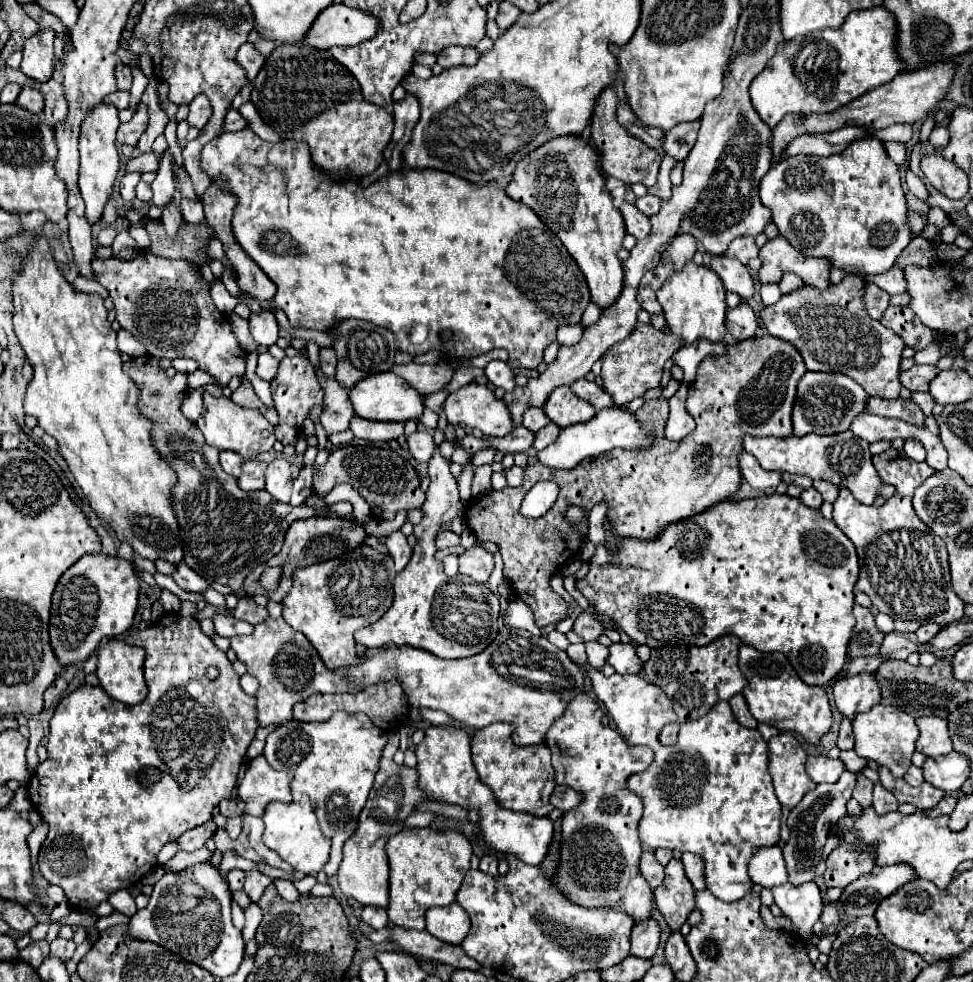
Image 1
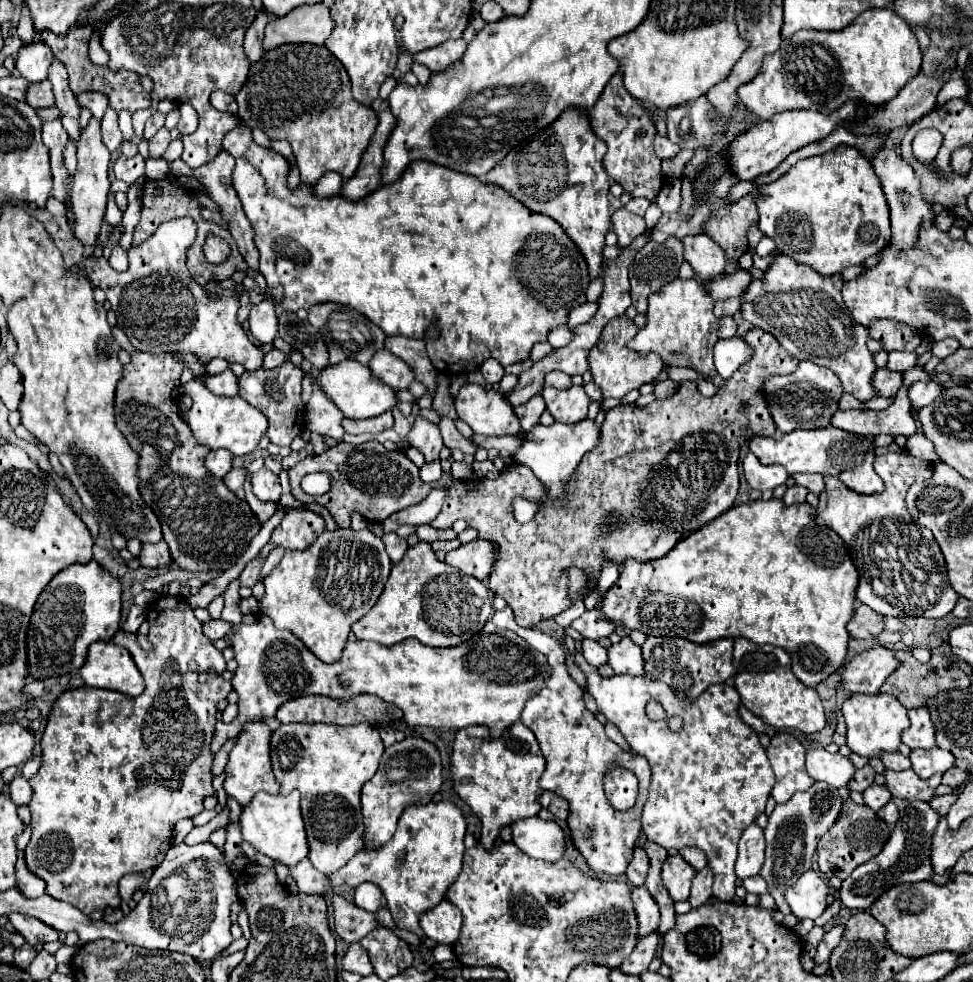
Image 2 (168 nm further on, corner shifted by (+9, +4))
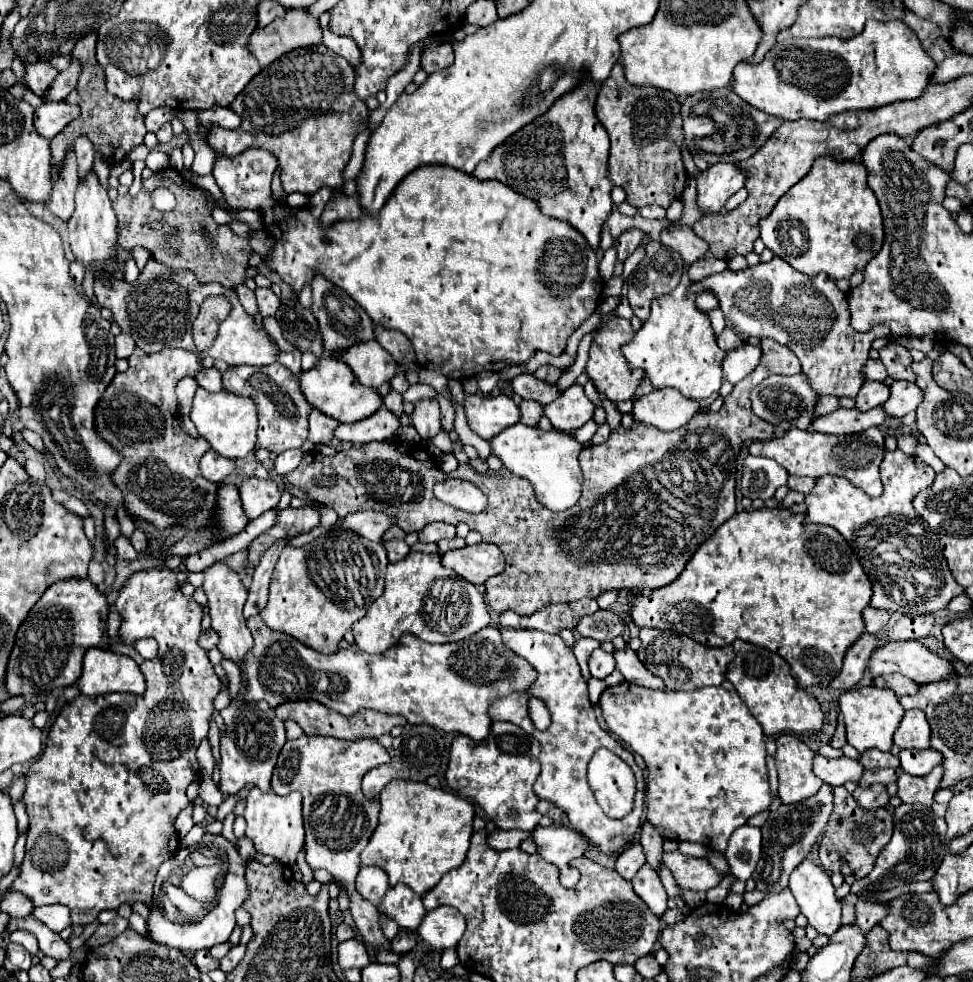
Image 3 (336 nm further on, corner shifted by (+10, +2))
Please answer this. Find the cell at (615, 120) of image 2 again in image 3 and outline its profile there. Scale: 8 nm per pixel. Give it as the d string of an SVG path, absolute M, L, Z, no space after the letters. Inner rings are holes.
M616 62L610 78L598 88L596 116L606 128L612 144L608 160L610 180L626 192L626 202L636 208L648 204L668 208L668 204L682 194L686 182L686 168L680 156L680 146L684 144L680 100L666 90L630 86L624 78L622 64Z

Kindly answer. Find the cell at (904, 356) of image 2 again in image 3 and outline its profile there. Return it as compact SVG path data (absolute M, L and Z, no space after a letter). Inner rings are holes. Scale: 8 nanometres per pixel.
M868 360L866 362L866 368L864 368L864 374L866 374L866 380L884 382L886 368L884 368L884 364L880 364L880 360Z

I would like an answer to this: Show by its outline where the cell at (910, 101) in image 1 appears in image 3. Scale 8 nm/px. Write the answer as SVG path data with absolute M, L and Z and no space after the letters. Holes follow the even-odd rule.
M718 162L700 170L698 182L698 206L706 214L716 214L722 210L724 202L744 186L744 176L738 162Z

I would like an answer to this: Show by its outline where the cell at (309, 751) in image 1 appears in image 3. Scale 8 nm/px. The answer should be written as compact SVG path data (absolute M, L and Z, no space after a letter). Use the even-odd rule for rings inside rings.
M300 736L296 740L286 740L286 744L278 756L274 776L272 776L272 790L276 794L290 794L292 790L298 790L302 794L304 828L306 828L306 846L304 846L306 862L312 870L320 870L320 868L328 870L334 878L338 878L346 886L346 890L350 894L350 914L356 922L360 936L364 938L364 944L368 944L374 952L380 952L380 950L392 952L392 948L390 948L390 940L382 932L382 926L378 920L378 908L374 904L368 904L354 890L354 878L360 870L360 852L368 844L368 840L378 824L378 812L380 812L378 802L368 802L364 798L364 794L360 790L360 782L370 768L376 768L386 762L390 762L390 754L378 740L348 740L346 742L346 740L338 740L332 736Z

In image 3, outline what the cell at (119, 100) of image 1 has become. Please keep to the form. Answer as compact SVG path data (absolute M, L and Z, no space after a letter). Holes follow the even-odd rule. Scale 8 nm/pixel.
M44 102L34 114L34 128L38 128L38 134L44 138L52 140L70 120L76 120L76 116L78 106L70 106L66 102Z

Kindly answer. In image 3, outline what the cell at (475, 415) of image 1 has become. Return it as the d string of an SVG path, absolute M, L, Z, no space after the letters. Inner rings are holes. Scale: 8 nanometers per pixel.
M464 394L466 420L472 432L484 440L492 440L498 432L514 426L520 420L520 410L510 396L480 396Z

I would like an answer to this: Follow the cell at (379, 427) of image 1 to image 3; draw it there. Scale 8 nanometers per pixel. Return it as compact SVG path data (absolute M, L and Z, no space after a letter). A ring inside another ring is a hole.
M384 406L374 412L372 416L360 420L360 422L352 422L352 424L338 424L338 428L334 430L334 436L342 442L352 442L352 444L366 444L366 442L374 442L374 440L386 440L392 438L392 434L400 428L398 418L386 410Z

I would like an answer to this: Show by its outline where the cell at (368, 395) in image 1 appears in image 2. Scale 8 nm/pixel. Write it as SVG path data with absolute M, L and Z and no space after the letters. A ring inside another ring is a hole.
M349 360L349 362L339 362L339 364L331 364L323 368L323 372L319 372L317 376L317 384L325 392L325 396L331 398L331 402L345 414L345 418L353 418L353 420L373 418L391 410L397 404L395 392L383 386L383 382L379 382L371 374L371 370L359 362Z

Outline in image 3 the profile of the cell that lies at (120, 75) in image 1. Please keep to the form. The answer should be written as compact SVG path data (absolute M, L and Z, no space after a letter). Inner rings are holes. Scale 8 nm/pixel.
M90 32L90 48L80 42L74 46L74 50L70 54L72 58L76 58L82 64L82 68L90 68L90 72L80 72L80 78L78 78L74 92L70 92L70 96L66 96L66 100L64 100L68 104L78 104L82 114L74 122L70 122L56 138L52 138L52 144L50 144L50 148L52 148L52 174L56 174L62 158L64 158L66 148L70 148L74 144L76 136L80 136L80 134L84 134L92 140L94 148L98 152L102 152L104 160L108 164L118 164L126 158L130 148L142 144L142 138L148 132L144 126L144 116L138 112L138 100L118 100L118 96L108 94L108 90L104 86L102 68L96 64L96 58L94 58L94 48L96 48L96 34Z

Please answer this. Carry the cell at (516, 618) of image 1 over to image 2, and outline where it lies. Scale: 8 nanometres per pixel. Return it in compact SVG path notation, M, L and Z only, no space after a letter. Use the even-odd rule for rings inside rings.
M511 608L497 610L491 622L503 630L511 630L519 634L531 648L547 656L551 674L545 680L541 692L535 698L529 698L521 712L521 722L535 734L541 746L541 754L547 760L547 768L543 776L539 778L539 786L541 790L557 792L569 802L567 824L571 828L571 840L579 848L579 852L585 856L587 864L593 870L619 878L627 870L627 864L633 856L635 840L641 832L641 810L649 794L649 776L651 776L649 764L643 756L625 752L607 738L603 724L585 708L583 690L569 676L565 668L563 644L555 636L549 636L537 628L519 626L513 618ZM613 764L629 768L639 778L637 804L627 812L613 810L603 794L603 774L605 774L605 768Z

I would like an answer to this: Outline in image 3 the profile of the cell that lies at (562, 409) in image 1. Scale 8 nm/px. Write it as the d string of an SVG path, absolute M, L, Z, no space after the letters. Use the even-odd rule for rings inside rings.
M570 386L558 400L544 406L544 416L550 418L554 428L572 432L584 426L594 412L594 404L586 398L582 386Z

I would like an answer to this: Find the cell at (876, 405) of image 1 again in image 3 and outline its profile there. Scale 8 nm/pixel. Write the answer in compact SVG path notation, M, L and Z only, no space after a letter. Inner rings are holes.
M820 396L818 398L818 406L816 406L816 416L834 412L840 408L840 400L836 396Z

